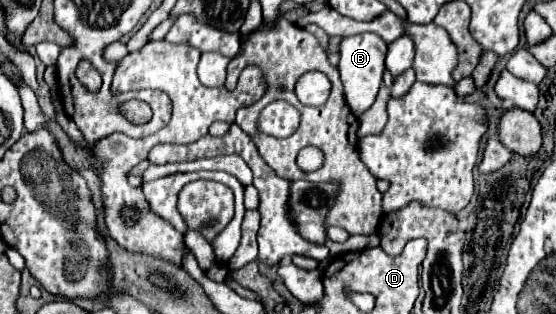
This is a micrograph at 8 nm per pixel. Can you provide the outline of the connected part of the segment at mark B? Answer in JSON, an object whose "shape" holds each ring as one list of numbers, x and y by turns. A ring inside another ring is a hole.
{"shape":[[366,32,364,36,360,36,360,34,348,36,348,38,342,38,342,42,340,42,338,70,340,70,342,84,344,84,344,98,356,116,366,112,376,100,378,88,382,86,384,54,386,54,386,42,378,34,372,34,372,32]]}

